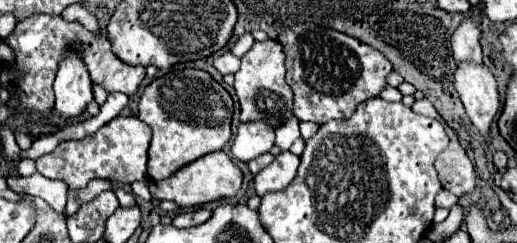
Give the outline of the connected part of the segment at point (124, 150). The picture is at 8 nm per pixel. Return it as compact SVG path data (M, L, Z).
M119 115L105 123L97 133L87 135L79 141L63 141L55 147L55 151L41 155L37 163L37 171L47 179L61 179L69 185L69 189L87 187L87 183L95 177L119 181L119 183L133 183L145 181L147 175L147 147L149 147L151 131L149 127L133 117L133 115Z

